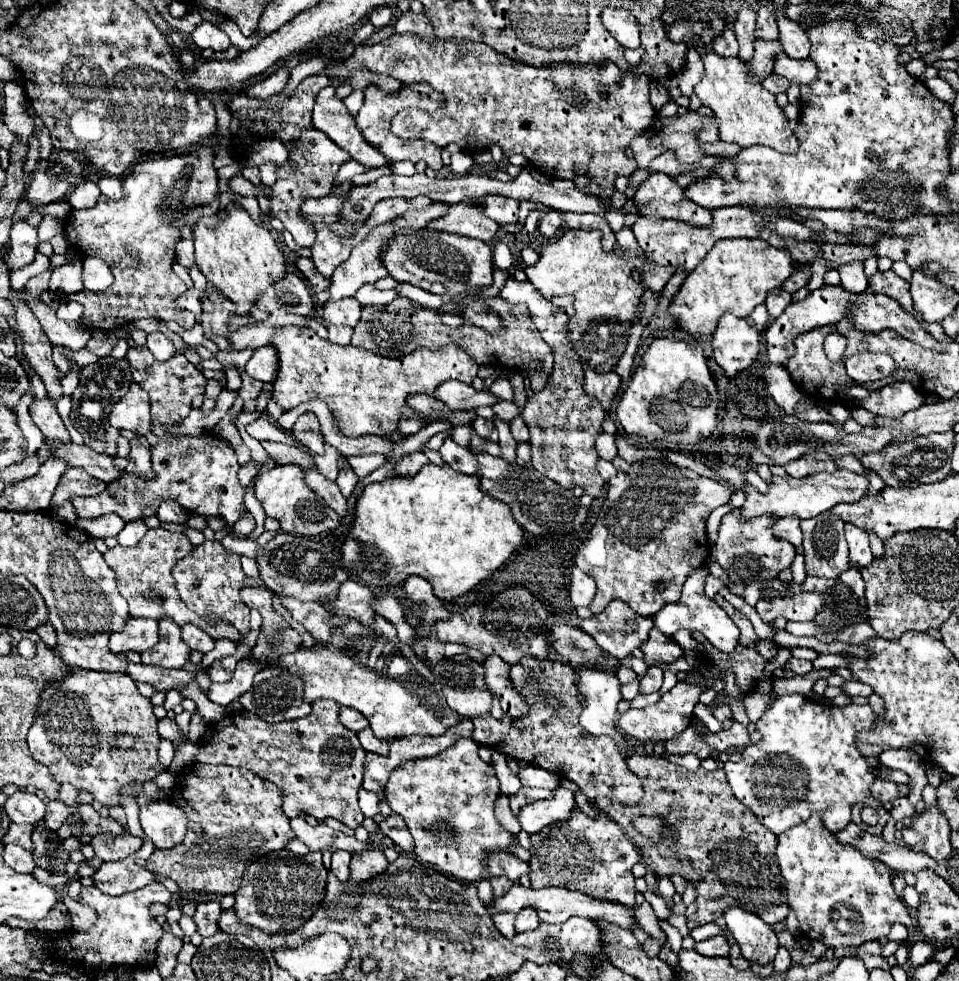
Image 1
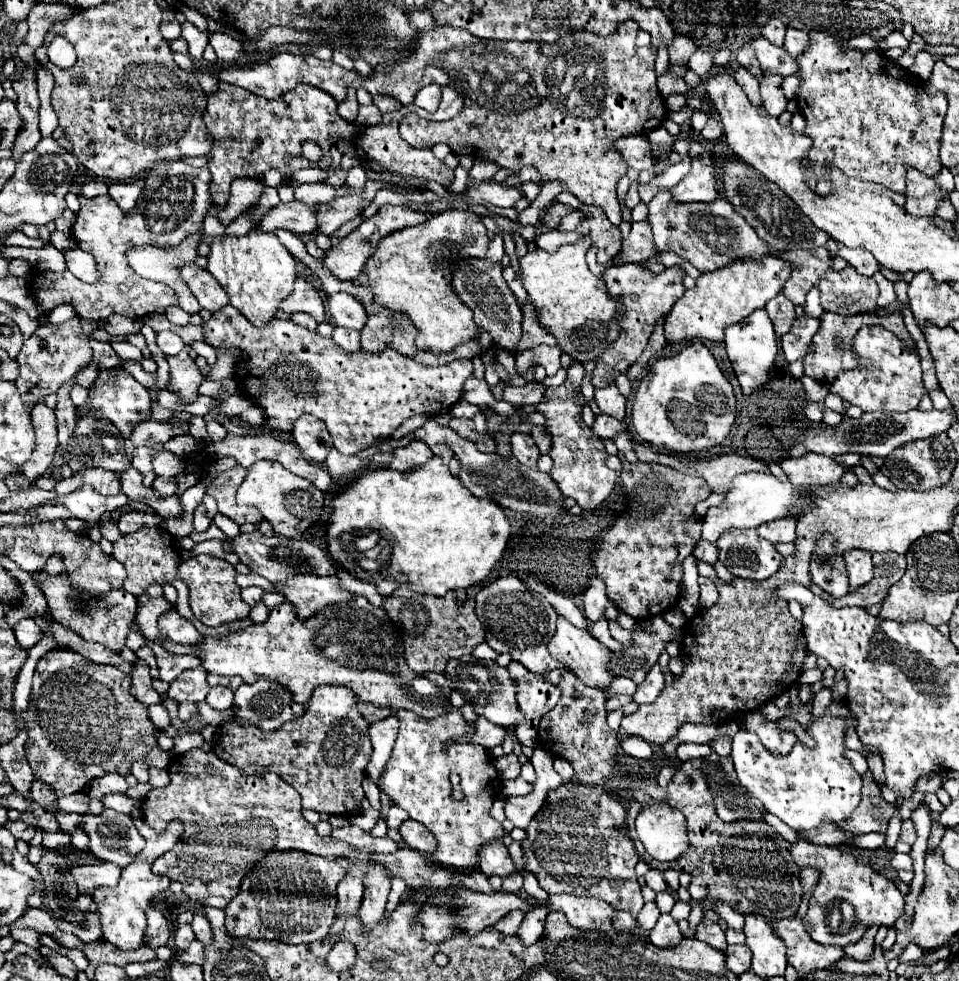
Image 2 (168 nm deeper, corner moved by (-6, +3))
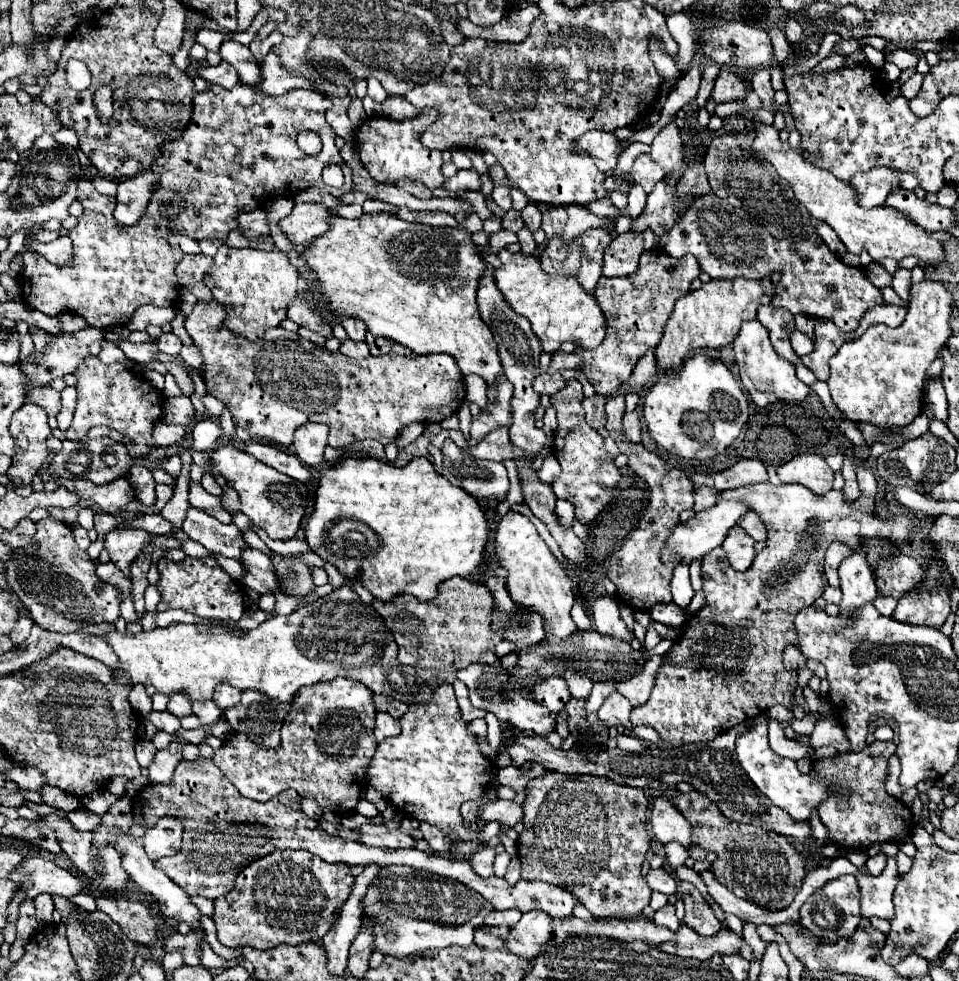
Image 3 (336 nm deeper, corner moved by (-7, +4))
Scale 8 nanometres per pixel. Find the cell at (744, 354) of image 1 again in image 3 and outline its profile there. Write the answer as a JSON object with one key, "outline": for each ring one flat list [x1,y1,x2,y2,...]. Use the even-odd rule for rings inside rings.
{"outline":[[747,320,743,322,739,334,733,340,733,350,735,350,735,360,739,366,739,378,743,386,747,388,749,396,757,406,767,406,775,400,787,400,787,402,801,402,807,398,811,392,809,386,805,386,797,374,795,366,791,366,787,360,779,358,777,352,771,346,767,328,759,320]]}

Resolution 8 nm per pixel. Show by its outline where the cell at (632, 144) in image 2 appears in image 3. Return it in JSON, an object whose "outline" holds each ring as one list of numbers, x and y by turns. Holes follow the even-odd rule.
{"outline":[[591,130,583,134,575,146,579,146,579,150,587,150,589,154,593,154,597,158,599,170,603,172,611,172,619,162,621,140,611,132]]}

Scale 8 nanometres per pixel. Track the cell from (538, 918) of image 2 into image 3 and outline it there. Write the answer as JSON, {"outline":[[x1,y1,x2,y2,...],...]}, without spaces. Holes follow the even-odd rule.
{"outline":[[531,910,525,912,523,918,511,928,507,948,525,960,533,960,549,938,551,938,551,918,541,910]]}

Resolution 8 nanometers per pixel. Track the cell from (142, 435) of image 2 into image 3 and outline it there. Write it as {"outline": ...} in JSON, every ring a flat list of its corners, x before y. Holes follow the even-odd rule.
{"outline":[[187,396,167,398,165,404,167,404,167,408,161,414,163,424,177,424,177,426,185,426,185,428,191,426,191,420,195,416,195,408]]}

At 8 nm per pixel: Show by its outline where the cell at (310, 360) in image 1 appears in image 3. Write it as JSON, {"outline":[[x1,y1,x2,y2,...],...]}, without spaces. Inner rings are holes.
{"outline":[[199,300,197,306,193,308,193,312,189,314,189,318,185,320,185,330,189,332,189,336,193,338,193,344,197,344,201,348,201,354,203,354,203,364,201,364,201,376,205,382,209,382,213,386,211,394,215,392,215,398,219,398,233,414,233,420,237,420,243,428,249,430,251,438,265,438,269,442,279,442,283,446,289,446,293,442,293,432,305,424,307,420,311,422,323,422,329,426,329,446,333,448,345,448,357,440,365,440,365,438,375,438,379,440,383,446,393,442,401,430,411,424,411,422,421,422,421,424,431,424,431,422,441,422,449,416,453,416,459,406,463,404,465,400,465,394,463,394,463,374,459,374,459,366,455,366,455,358,447,356,447,354,427,354,427,356,395,356,395,354,387,354,387,356,367,356,367,358,361,358,361,360,351,360,351,358,345,358,341,356,339,352,331,352,323,346,317,346,309,340,303,340,297,332,287,332,283,330,281,326,277,328,271,328,265,332,265,340,255,340,255,342,247,342,247,338,235,338,231,334,231,330,227,330,227,326,223,324,223,306,219,306,215,300,211,302,203,302]]}

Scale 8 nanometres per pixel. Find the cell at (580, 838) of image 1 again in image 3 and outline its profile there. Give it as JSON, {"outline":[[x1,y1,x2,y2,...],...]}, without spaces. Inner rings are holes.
{"outline":[[549,772,533,778,527,786,527,800,523,804,525,830,519,836,519,860,523,880,541,880,547,884,571,890,579,902,597,918,637,918,651,900,651,888,641,876,641,864,649,850,649,834,645,828,647,796,639,788,611,782,595,776,569,776]]}

